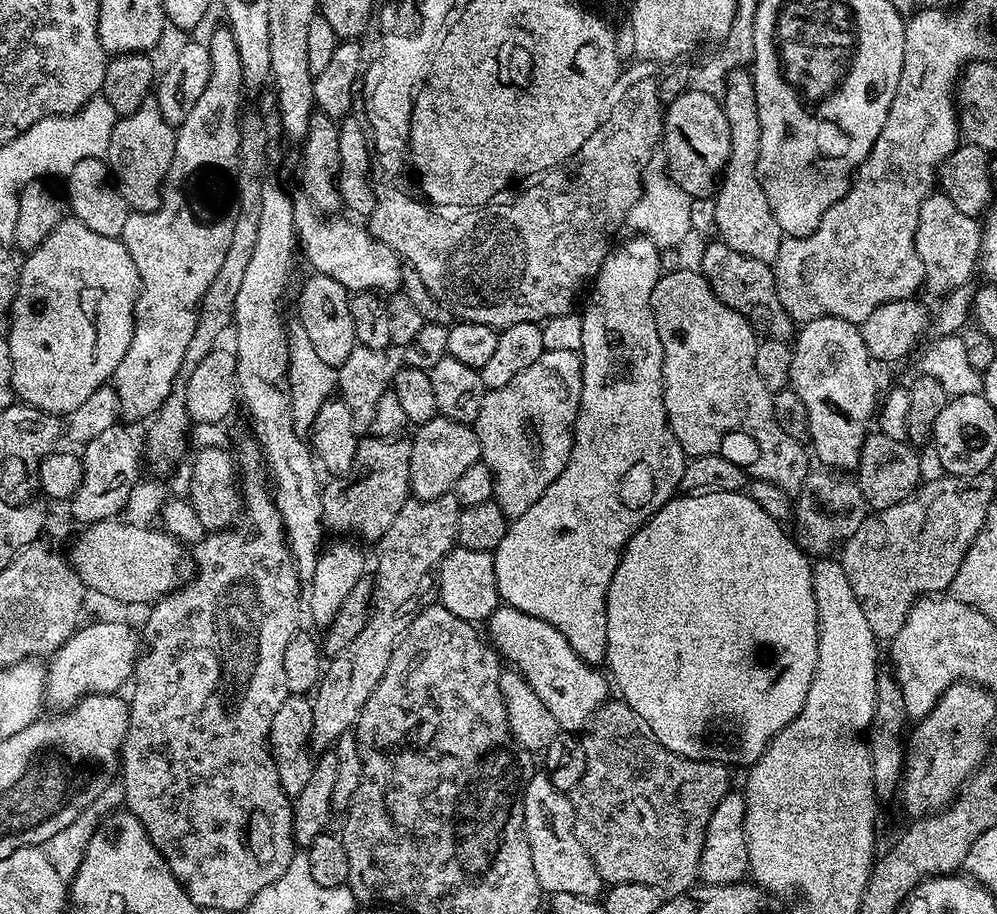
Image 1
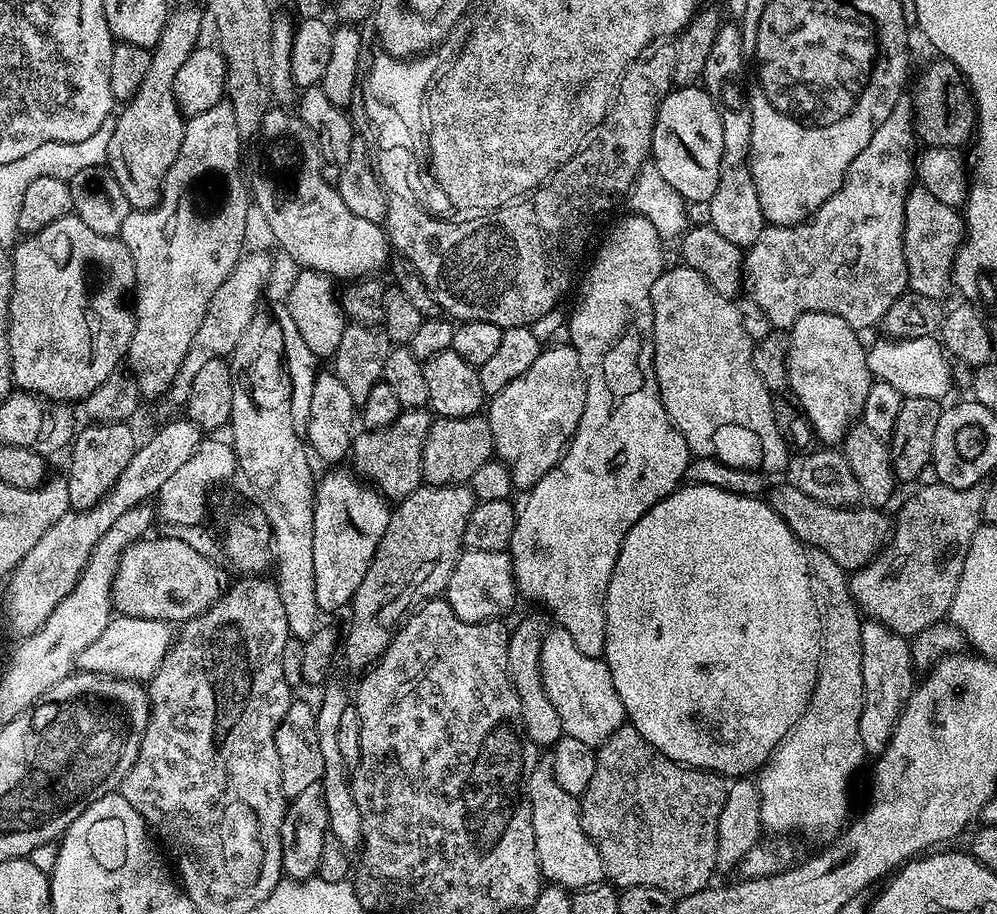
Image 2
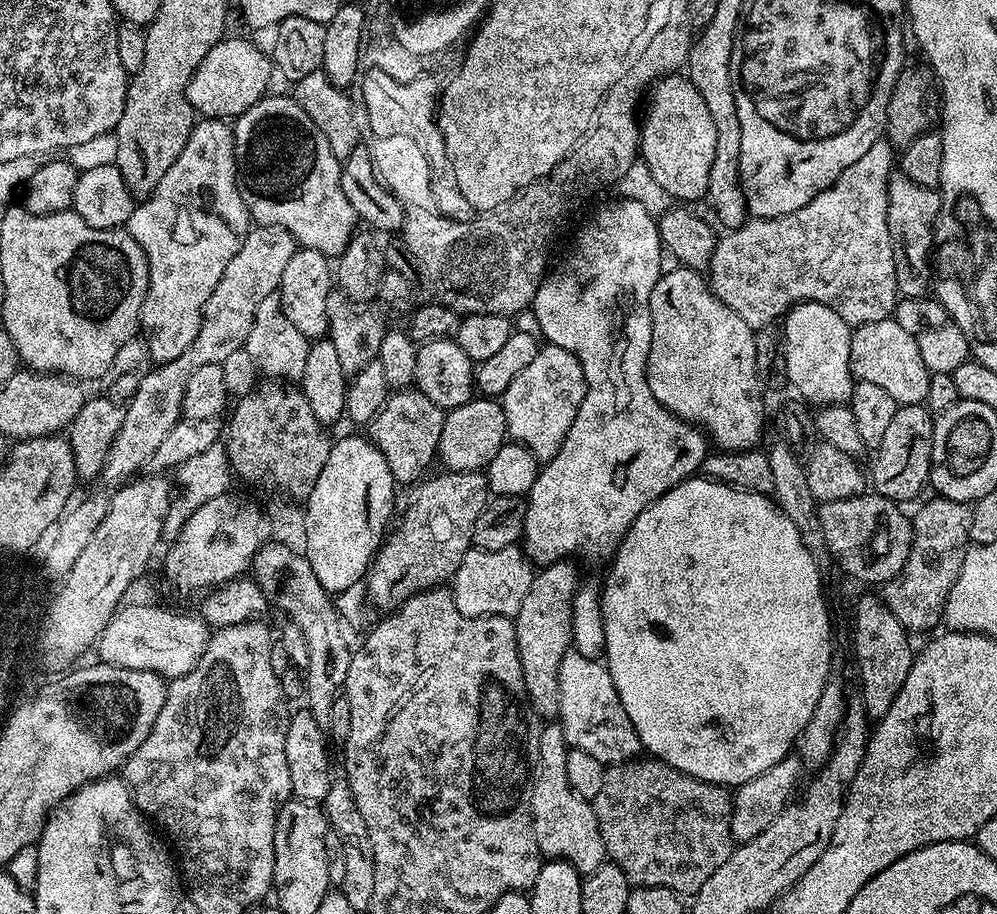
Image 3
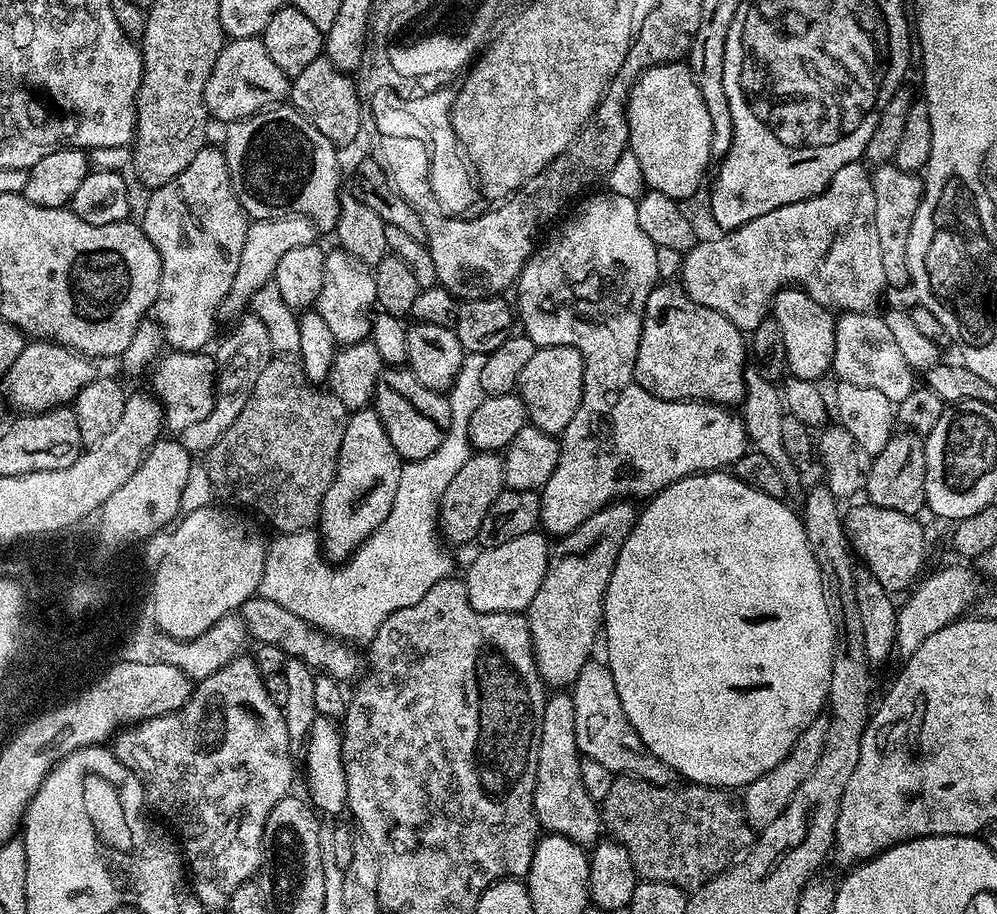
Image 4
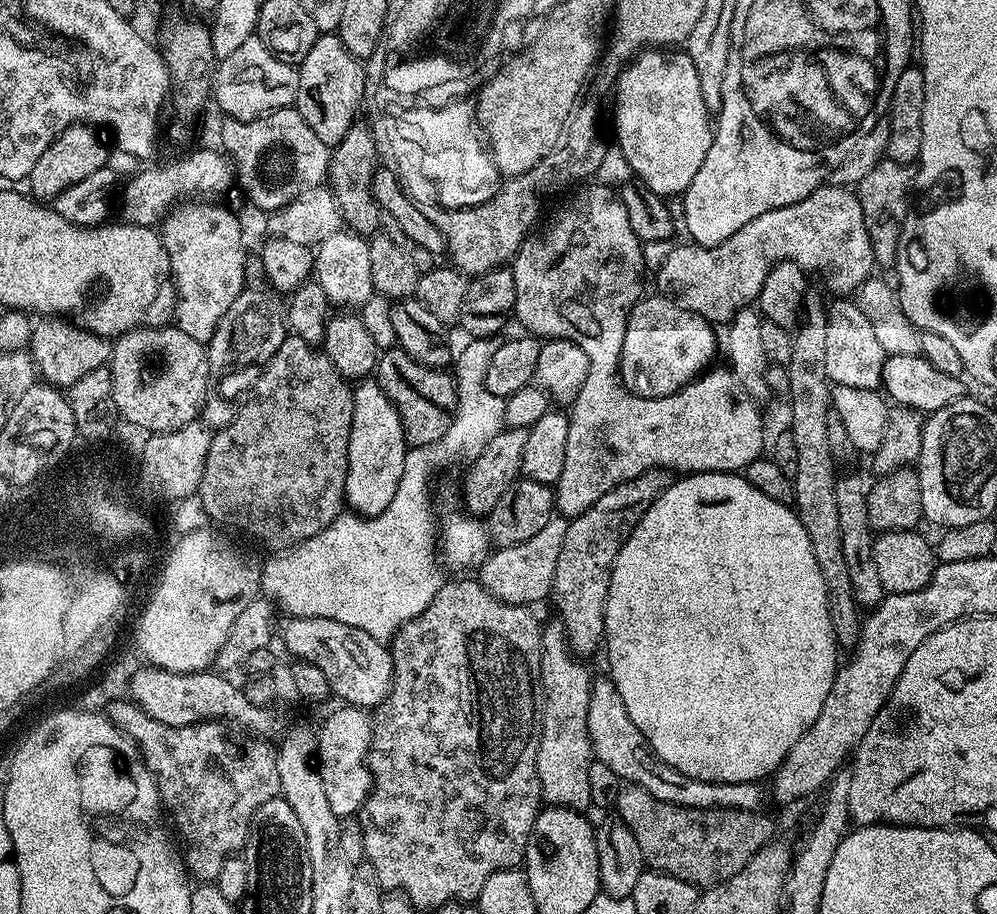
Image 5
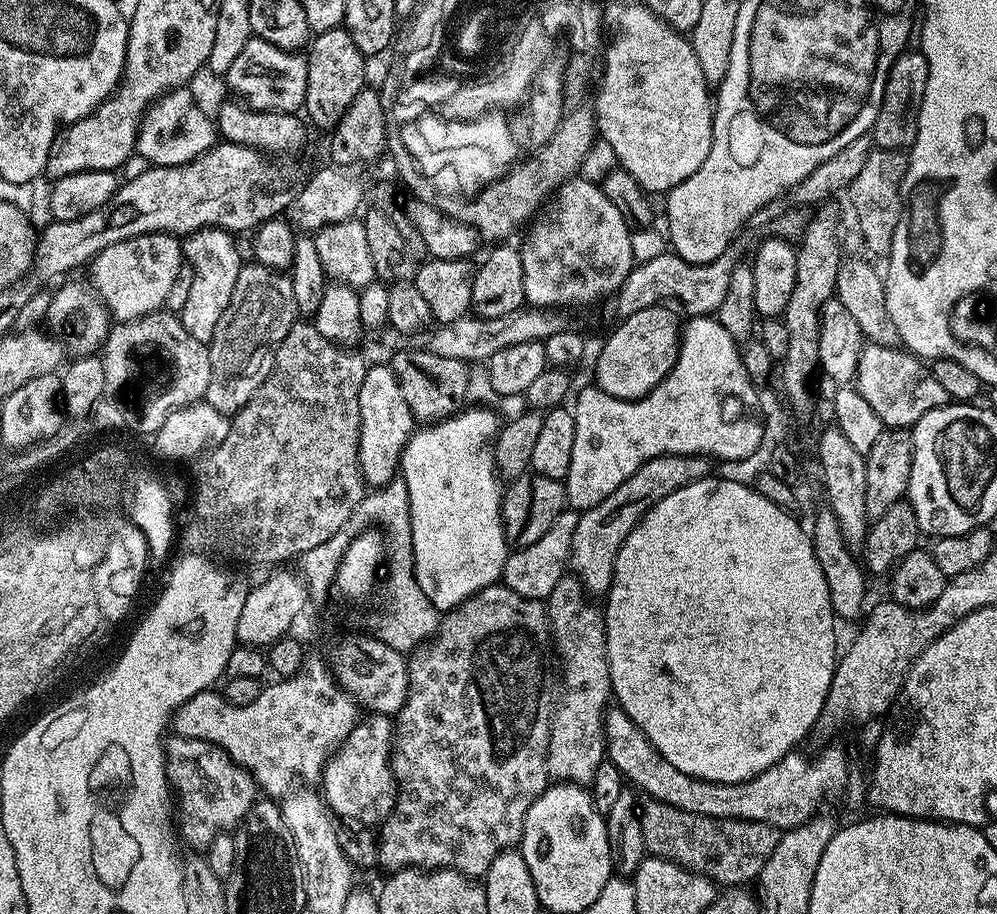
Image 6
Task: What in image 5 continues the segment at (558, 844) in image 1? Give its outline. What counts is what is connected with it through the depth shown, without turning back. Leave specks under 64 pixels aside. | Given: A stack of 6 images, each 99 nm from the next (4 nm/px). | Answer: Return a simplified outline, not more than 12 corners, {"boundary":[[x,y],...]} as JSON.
{"boundary":[[558,618],[540,633],[543,803],[588,810],[594,673]]}

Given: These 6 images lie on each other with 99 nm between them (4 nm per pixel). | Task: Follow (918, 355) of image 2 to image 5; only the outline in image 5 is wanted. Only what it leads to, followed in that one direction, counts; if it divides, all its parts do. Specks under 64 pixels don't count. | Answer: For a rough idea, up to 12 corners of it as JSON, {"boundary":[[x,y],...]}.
{"boundary":[[848,298],[827,305],[826,374],[879,389],[886,354]]}

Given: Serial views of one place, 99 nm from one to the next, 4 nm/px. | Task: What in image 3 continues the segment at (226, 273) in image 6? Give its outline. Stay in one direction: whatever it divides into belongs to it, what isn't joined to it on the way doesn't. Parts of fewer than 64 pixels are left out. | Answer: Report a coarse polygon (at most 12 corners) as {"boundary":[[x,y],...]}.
{"boundary":[[197,119],[130,214],[153,365],[198,338],[250,217],[232,128]]}

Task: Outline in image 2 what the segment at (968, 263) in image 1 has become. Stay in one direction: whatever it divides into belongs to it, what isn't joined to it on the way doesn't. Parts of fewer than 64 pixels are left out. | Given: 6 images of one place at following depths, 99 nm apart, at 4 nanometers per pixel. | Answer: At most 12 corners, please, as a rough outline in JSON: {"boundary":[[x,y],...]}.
{"boundary":[[924,188],[908,189],[908,287],[953,291],[964,218]]}

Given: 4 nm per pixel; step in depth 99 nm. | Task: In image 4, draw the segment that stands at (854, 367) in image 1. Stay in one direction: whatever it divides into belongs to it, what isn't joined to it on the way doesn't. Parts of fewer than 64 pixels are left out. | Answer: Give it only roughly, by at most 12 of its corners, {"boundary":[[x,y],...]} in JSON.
{"boundary":[[795,286],[772,299],[787,371],[819,381],[834,358],[836,316]]}

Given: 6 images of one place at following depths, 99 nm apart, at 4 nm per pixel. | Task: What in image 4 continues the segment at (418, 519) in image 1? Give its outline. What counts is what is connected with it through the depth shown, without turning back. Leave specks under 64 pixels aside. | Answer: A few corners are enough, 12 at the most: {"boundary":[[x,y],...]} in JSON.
{"boundary":[[472,454],[441,496],[439,535],[468,544],[505,491],[503,459]]}

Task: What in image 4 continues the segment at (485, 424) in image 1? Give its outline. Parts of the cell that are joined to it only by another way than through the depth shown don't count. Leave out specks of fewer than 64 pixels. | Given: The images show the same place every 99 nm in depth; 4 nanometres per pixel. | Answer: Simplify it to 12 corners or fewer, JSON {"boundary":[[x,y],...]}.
{"boundary":[[537,347],[518,394],[528,419],[559,437],[578,411],[584,359]]}

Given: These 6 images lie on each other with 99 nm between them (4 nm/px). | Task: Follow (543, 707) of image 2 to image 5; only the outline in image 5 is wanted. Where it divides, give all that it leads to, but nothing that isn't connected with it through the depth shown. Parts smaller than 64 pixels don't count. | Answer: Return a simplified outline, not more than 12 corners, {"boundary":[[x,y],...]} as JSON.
{"boundary":[[651,468],[568,520],[550,600],[568,643],[604,644],[618,550],[673,479]]}

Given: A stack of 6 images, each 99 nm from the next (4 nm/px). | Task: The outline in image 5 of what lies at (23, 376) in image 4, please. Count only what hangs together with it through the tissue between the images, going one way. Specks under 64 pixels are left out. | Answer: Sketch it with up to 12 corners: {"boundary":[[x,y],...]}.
{"boundary":[[40,318],[30,355],[66,390],[112,359],[111,339],[67,318]]}

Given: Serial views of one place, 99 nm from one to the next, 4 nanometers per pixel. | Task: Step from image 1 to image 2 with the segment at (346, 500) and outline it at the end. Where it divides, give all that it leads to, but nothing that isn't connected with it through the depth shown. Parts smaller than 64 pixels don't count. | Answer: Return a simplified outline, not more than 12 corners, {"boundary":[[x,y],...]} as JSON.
{"boundary":[[401,411],[353,435],[355,471],[396,502],[421,487],[434,419]]}

